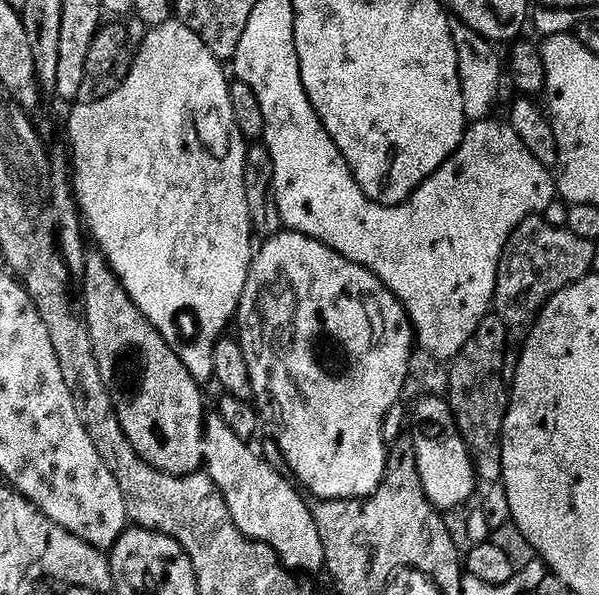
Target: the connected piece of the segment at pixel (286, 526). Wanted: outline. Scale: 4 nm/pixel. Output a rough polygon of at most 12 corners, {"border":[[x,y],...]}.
{"border":[[220,415],[207,472],[243,535],[288,569],[324,570],[298,486]]}

